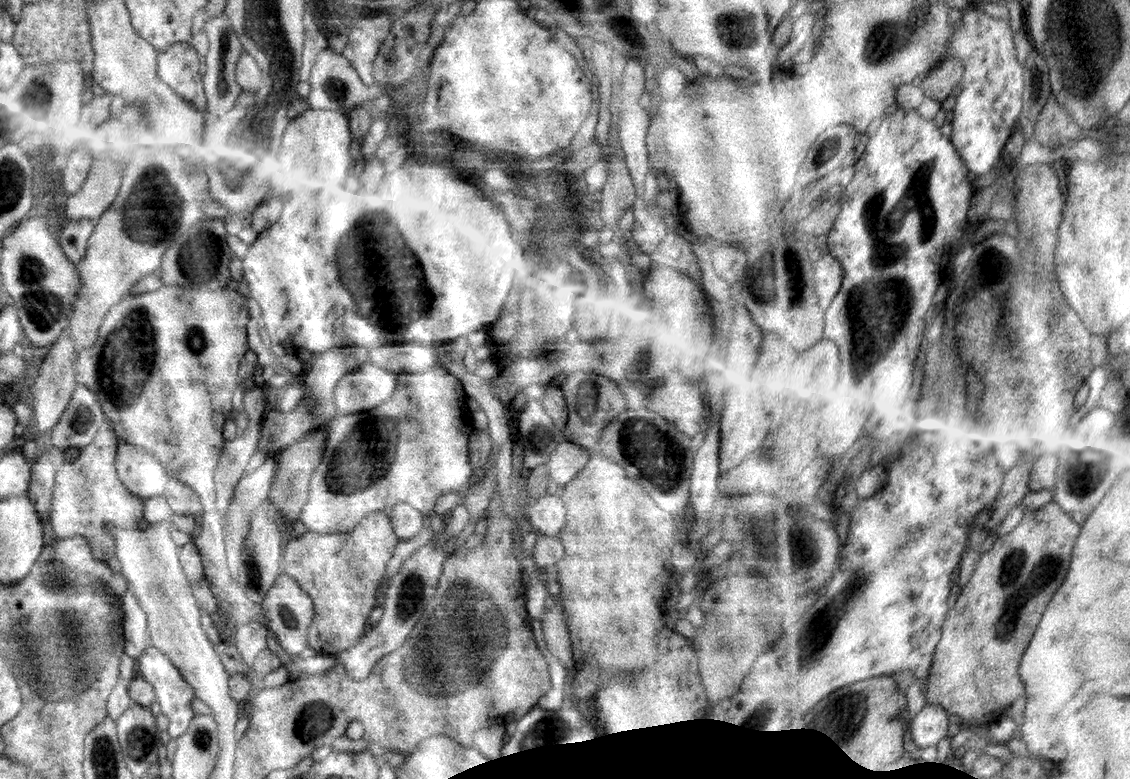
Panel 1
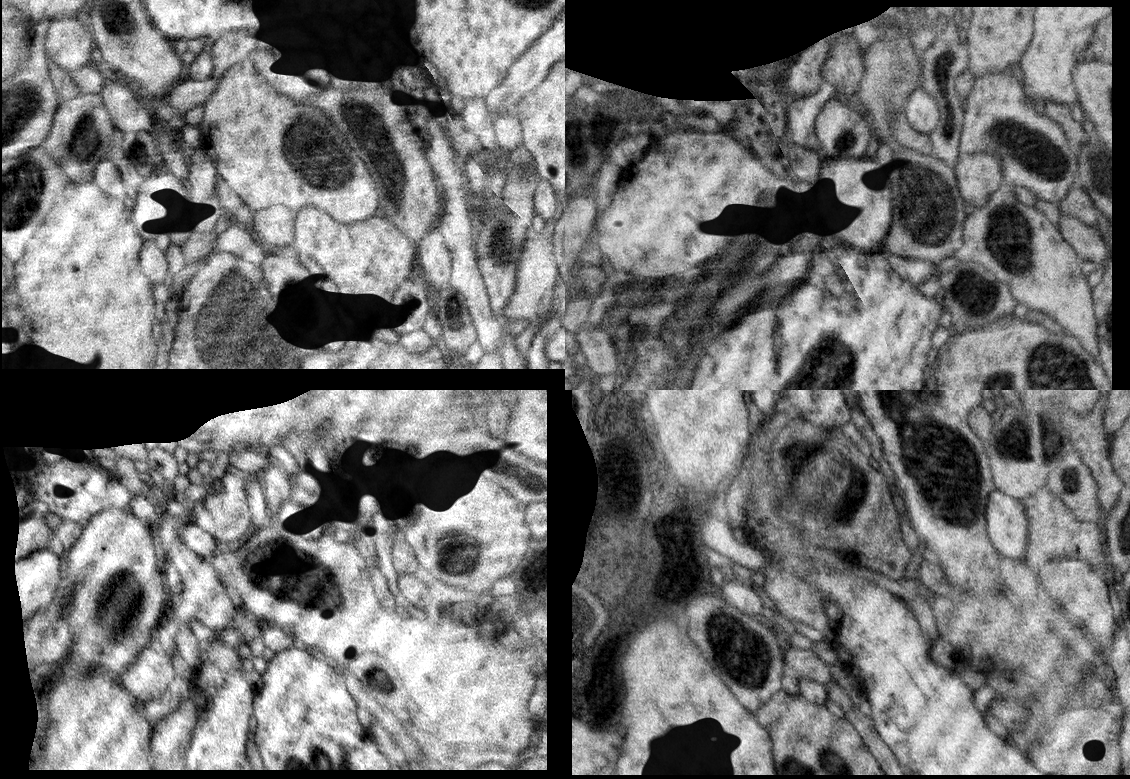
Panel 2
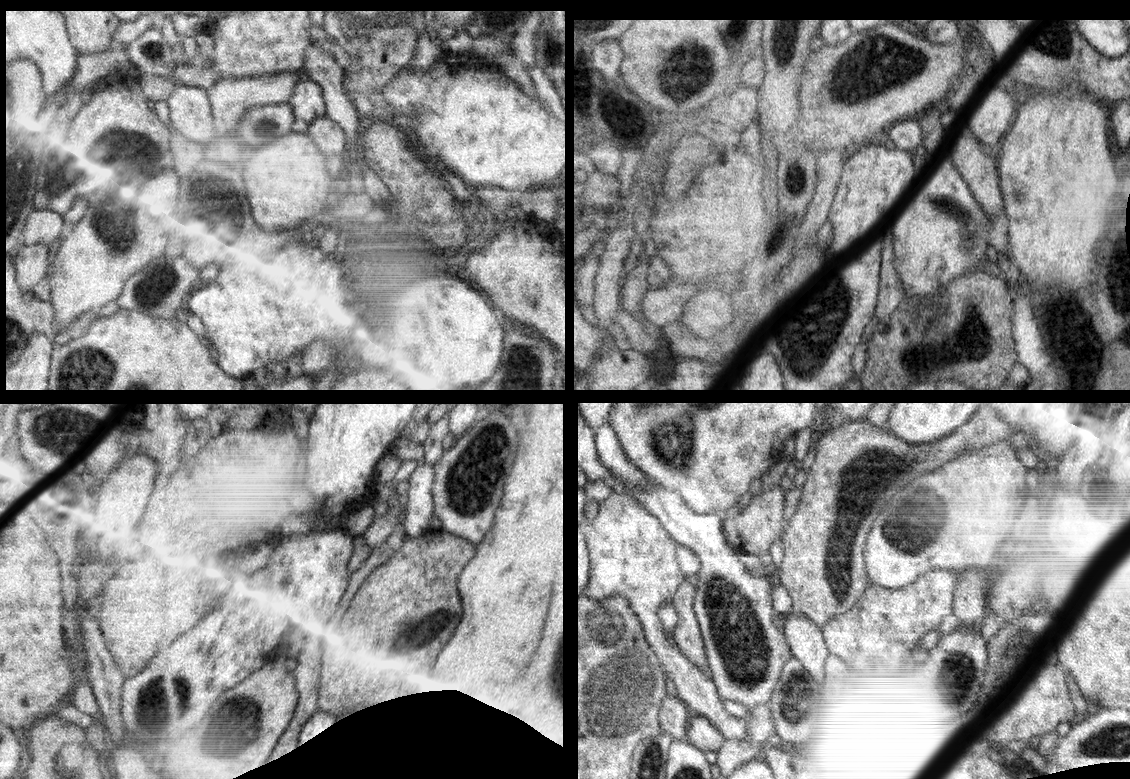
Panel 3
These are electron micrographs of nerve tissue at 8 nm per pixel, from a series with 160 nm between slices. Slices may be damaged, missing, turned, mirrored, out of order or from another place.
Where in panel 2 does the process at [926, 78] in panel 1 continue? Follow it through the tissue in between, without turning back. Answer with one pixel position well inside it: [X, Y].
[205, 599]

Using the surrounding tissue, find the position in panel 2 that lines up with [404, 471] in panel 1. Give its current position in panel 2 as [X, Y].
[281, 166]

